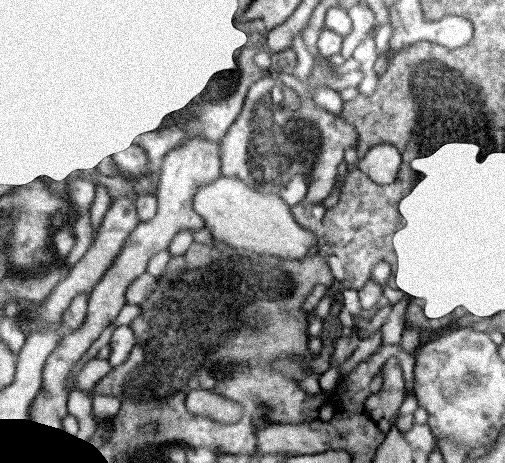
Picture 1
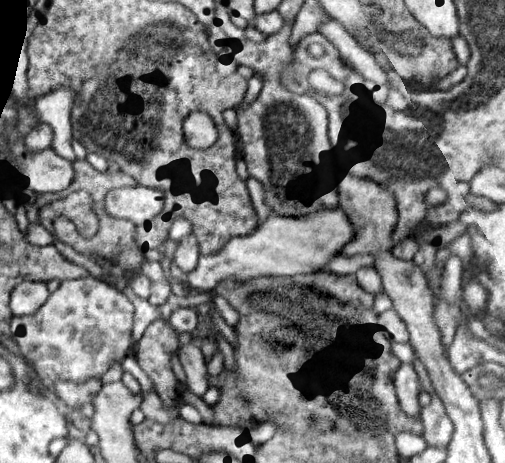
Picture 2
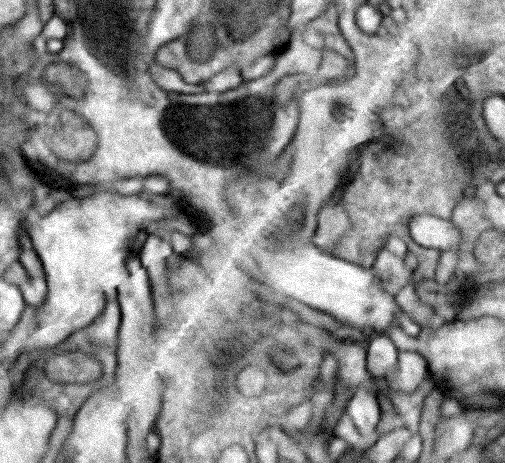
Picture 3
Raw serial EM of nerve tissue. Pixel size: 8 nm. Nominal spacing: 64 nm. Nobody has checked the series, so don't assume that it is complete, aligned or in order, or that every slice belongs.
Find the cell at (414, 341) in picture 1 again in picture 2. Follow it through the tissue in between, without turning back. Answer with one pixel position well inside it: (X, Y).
(142, 285)

